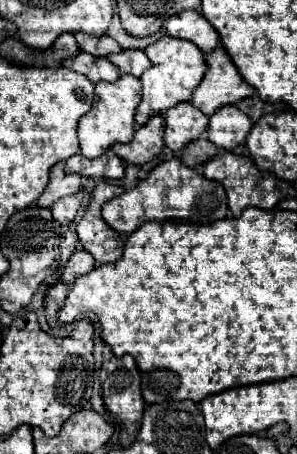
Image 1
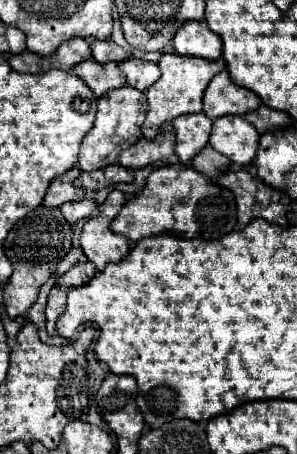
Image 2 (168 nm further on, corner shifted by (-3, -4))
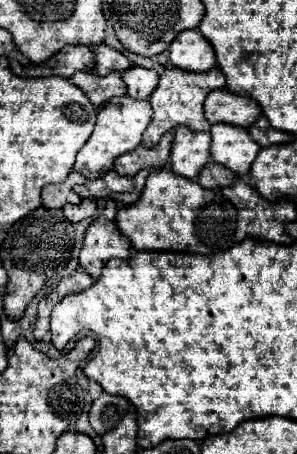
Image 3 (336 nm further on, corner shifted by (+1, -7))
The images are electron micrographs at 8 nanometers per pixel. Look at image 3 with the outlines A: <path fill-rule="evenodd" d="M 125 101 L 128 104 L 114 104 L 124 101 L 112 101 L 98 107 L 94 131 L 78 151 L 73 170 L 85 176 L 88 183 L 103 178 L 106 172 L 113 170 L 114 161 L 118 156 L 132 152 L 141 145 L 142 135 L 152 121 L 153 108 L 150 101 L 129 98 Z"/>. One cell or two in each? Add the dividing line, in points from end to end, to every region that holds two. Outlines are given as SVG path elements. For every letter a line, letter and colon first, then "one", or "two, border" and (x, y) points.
A: one

